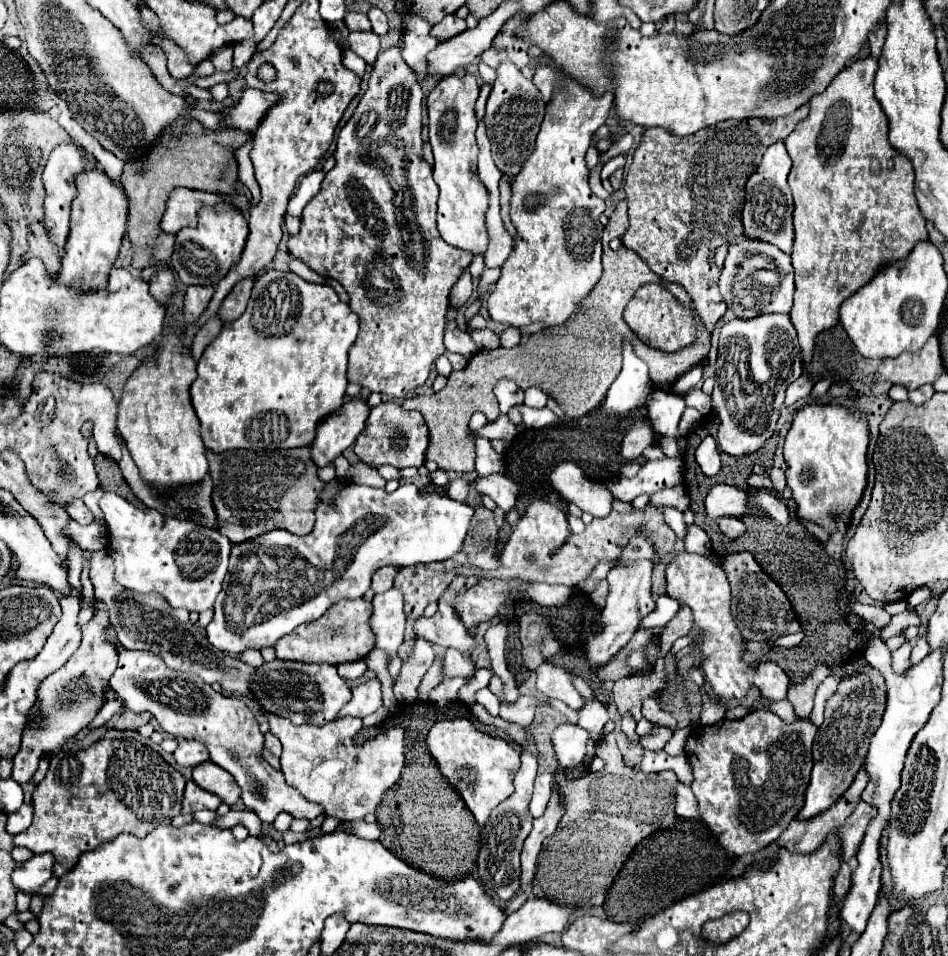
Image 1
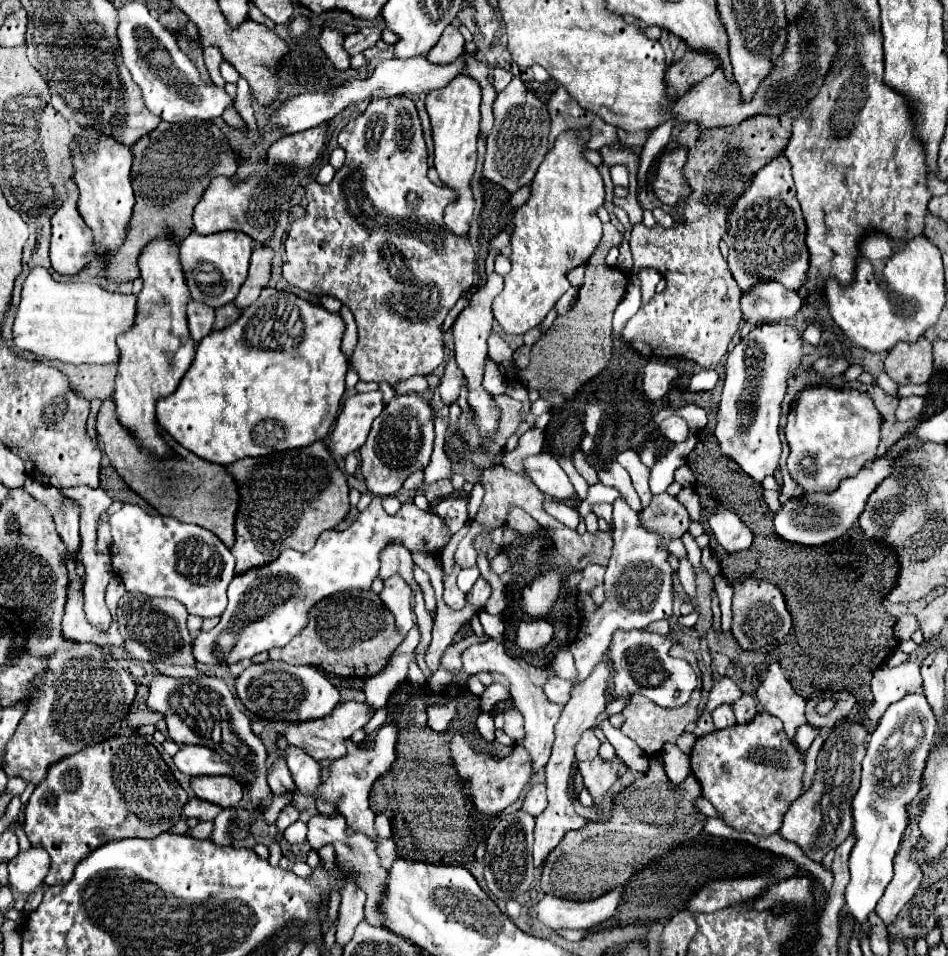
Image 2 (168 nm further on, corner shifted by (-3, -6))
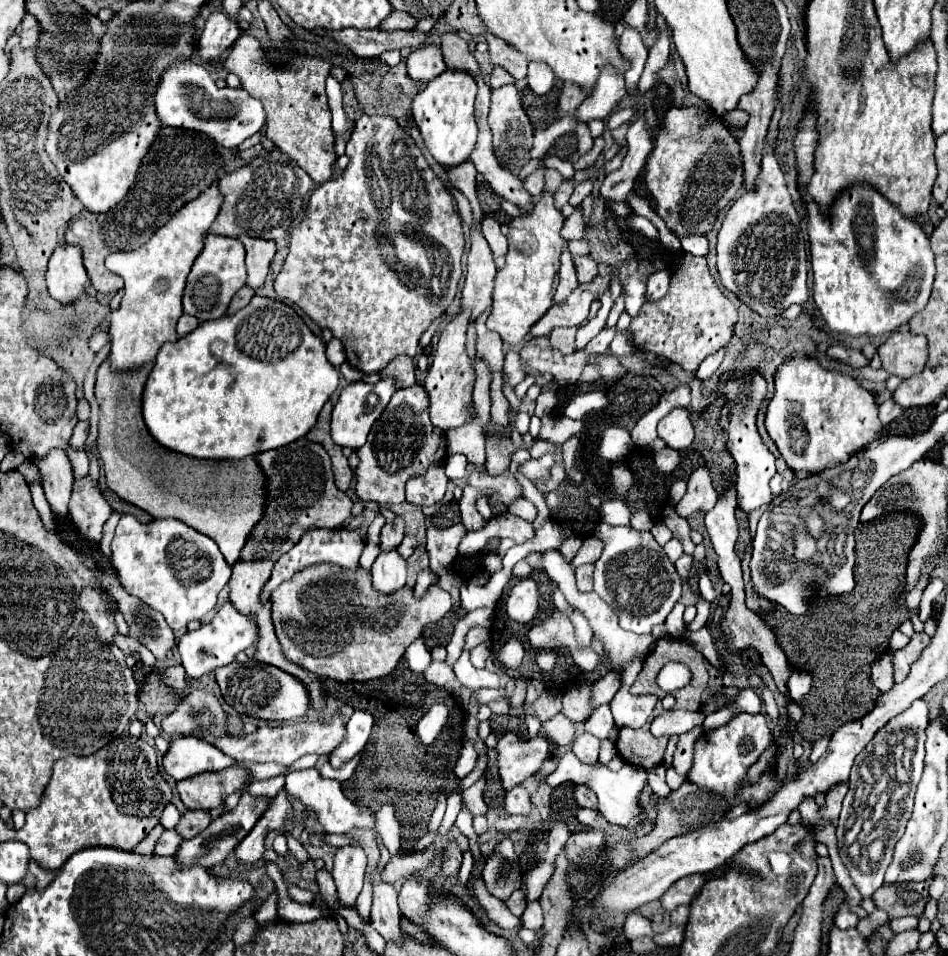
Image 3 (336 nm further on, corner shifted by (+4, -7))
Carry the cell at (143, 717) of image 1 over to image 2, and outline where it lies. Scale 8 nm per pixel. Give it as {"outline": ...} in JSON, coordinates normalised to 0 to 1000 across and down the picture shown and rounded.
{"outline":[[[148,717],[146,719],[146,725],[143,725],[143,731],[139,735],[139,742],[137,742],[137,748],[135,748],[135,756],[139,760],[148,760],[148,758],[156,758],[156,756],[167,756],[169,752],[173,752],[173,748],[156,742],[154,737],[154,731],[156,731],[156,717]]]}

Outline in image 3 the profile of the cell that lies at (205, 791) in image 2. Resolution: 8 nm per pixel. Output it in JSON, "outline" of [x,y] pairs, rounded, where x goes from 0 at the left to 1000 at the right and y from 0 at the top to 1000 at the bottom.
{"outline":[[[242,803],[225,810],[212,810],[208,814],[197,814],[187,818],[187,828],[199,847],[225,847],[235,843],[237,835],[248,826],[258,822],[258,805],[256,803]]]}

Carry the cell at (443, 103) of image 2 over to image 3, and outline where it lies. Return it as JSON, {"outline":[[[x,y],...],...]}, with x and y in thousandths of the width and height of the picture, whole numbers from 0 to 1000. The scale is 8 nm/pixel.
{"outline":[[[469,73],[461,82],[453,84],[446,94],[436,103],[436,123],[442,132],[444,144],[465,174],[484,174],[495,167],[501,146],[503,146],[503,130],[499,121],[499,107],[503,98],[503,88],[497,77]]]}

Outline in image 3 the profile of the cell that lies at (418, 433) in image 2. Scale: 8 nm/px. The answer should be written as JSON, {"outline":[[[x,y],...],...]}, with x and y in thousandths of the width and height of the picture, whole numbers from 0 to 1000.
{"outline":[[[444,404],[419,408],[402,437],[393,444],[385,467],[377,471],[377,519],[398,527],[421,527],[427,521],[427,504],[431,498],[448,494],[455,483],[465,483],[472,475],[469,454],[459,448],[450,431],[450,414]]]}

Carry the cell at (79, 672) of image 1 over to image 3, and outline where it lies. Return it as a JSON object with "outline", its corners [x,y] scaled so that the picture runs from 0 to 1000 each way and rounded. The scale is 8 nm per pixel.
{"outline":[[[85,500],[85,504],[77,506],[73,540],[75,548],[81,552],[81,559],[85,563],[94,565],[96,569],[102,569],[115,538],[117,538],[115,527],[94,500]]]}

